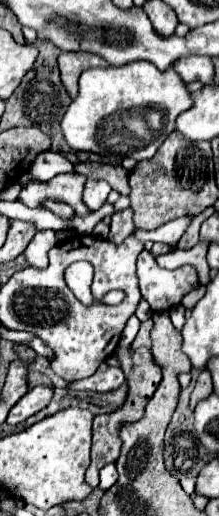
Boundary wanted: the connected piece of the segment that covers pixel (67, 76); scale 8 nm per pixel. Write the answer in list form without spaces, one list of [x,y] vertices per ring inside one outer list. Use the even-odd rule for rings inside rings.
[[[63,52],[57,64],[61,72],[61,82],[71,98],[77,96],[77,80],[83,70],[95,68],[95,66],[109,66],[107,60],[103,60],[97,54],[89,54],[89,52]]]

